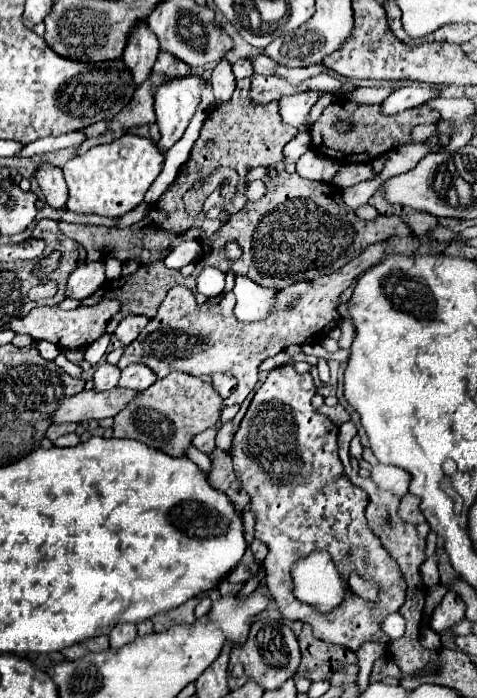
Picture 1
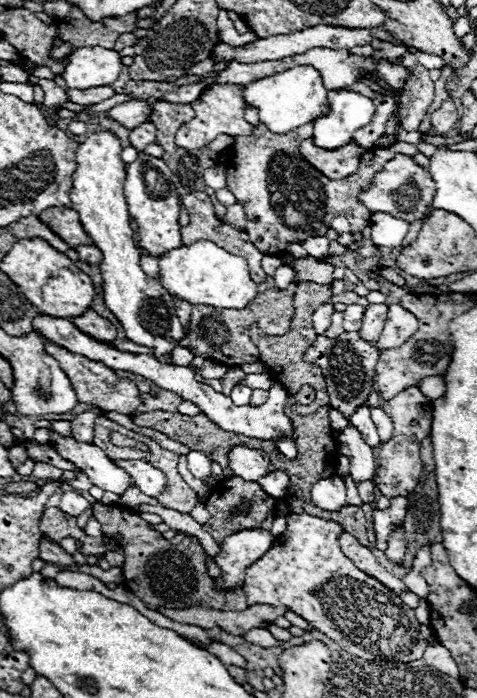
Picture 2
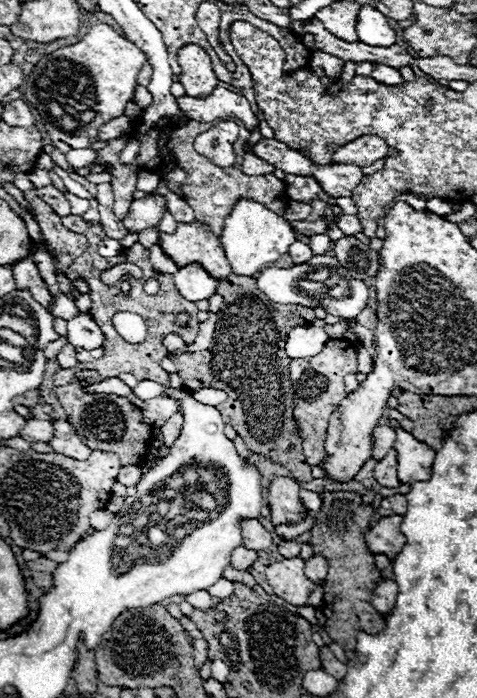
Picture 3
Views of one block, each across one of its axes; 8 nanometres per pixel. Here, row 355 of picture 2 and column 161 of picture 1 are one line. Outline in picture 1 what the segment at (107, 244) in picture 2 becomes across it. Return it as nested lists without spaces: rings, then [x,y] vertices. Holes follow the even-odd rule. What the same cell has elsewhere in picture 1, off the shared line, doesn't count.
[[[124,134],[110,144],[90,148],[82,156],[72,156],[64,166],[64,178],[68,184],[68,210],[88,212],[100,216],[122,216],[134,210],[142,200],[150,184],[162,172],[164,156],[158,146],[142,136]]]

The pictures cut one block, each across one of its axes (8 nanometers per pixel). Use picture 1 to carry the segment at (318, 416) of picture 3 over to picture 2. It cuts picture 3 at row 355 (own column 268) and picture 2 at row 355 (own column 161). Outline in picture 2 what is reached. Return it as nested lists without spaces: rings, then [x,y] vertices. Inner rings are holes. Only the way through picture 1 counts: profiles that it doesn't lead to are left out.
[[[344,332],[338,338],[318,336],[304,358],[322,368],[326,384],[328,384],[330,404],[334,410],[342,412],[348,418],[356,412],[358,406],[362,406],[366,402],[366,398],[374,386],[374,374],[376,374],[374,368],[376,368],[376,360],[378,360],[378,350],[372,344],[364,342],[358,332]]]

